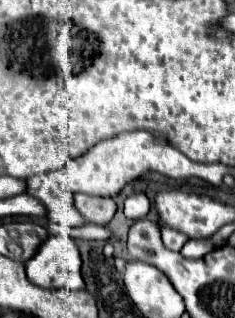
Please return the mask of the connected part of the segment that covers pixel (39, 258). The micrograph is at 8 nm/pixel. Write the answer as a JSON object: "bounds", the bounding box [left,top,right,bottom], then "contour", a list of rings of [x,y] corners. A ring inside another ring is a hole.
{"bounds":[26,236,84,290],"contour":[[[50,236],[26,262],[26,274],[30,282],[42,288],[82,290],[84,280],[80,274],[80,266],[82,260],[74,240]]]}

